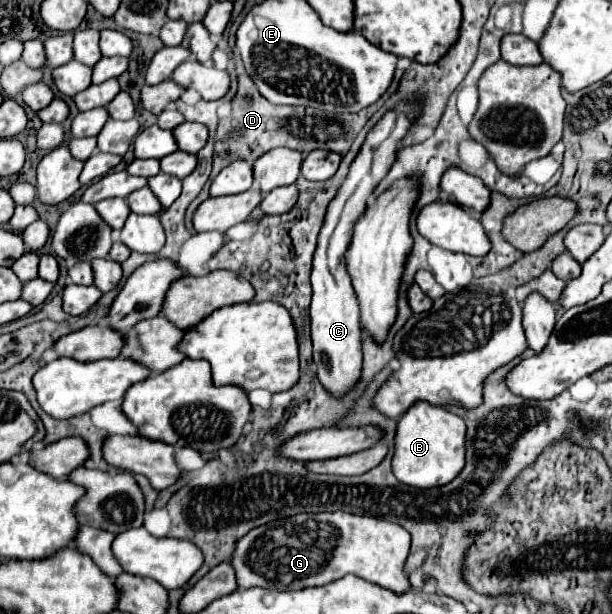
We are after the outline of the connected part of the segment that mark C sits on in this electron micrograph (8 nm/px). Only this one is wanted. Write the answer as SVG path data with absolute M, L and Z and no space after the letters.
M393 106L367 134L359 154L349 166L349 174L339 188L337 196L329 202L325 222L319 232L317 250L313 256L313 302L311 302L311 340L313 340L313 362L317 366L317 376L321 384L335 396L347 392L361 374L361 324L359 324L359 300L351 286L351 276L347 274L345 252L351 242L351 226L359 220L359 214L367 208L369 196L375 192L377 184L389 174L395 154L399 152L399 142L403 134L411 130L411 122L419 118L419 106Z

